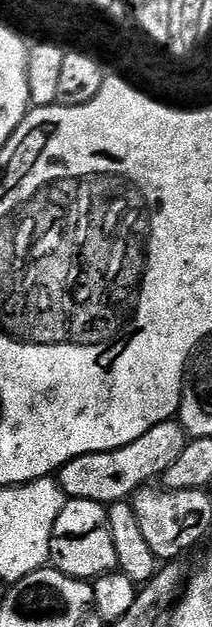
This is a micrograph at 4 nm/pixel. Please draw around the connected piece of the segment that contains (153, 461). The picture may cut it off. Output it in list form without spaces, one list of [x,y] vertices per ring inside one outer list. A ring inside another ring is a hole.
[[[180,422],[160,423],[123,449],[75,457],[59,472],[61,488],[70,499],[90,499],[106,505],[128,500],[140,487],[160,480],[165,471],[179,461],[186,442],[187,432]]]

